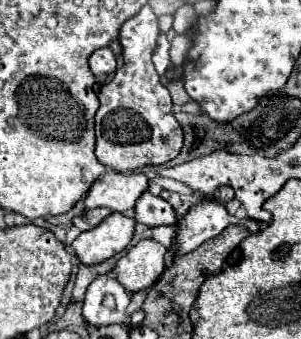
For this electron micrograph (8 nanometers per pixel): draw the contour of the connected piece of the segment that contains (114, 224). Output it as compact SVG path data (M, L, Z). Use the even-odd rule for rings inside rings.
M111 213L97 227L81 233L73 241L73 251L85 265L101 263L123 251L135 233L135 219L123 213Z

